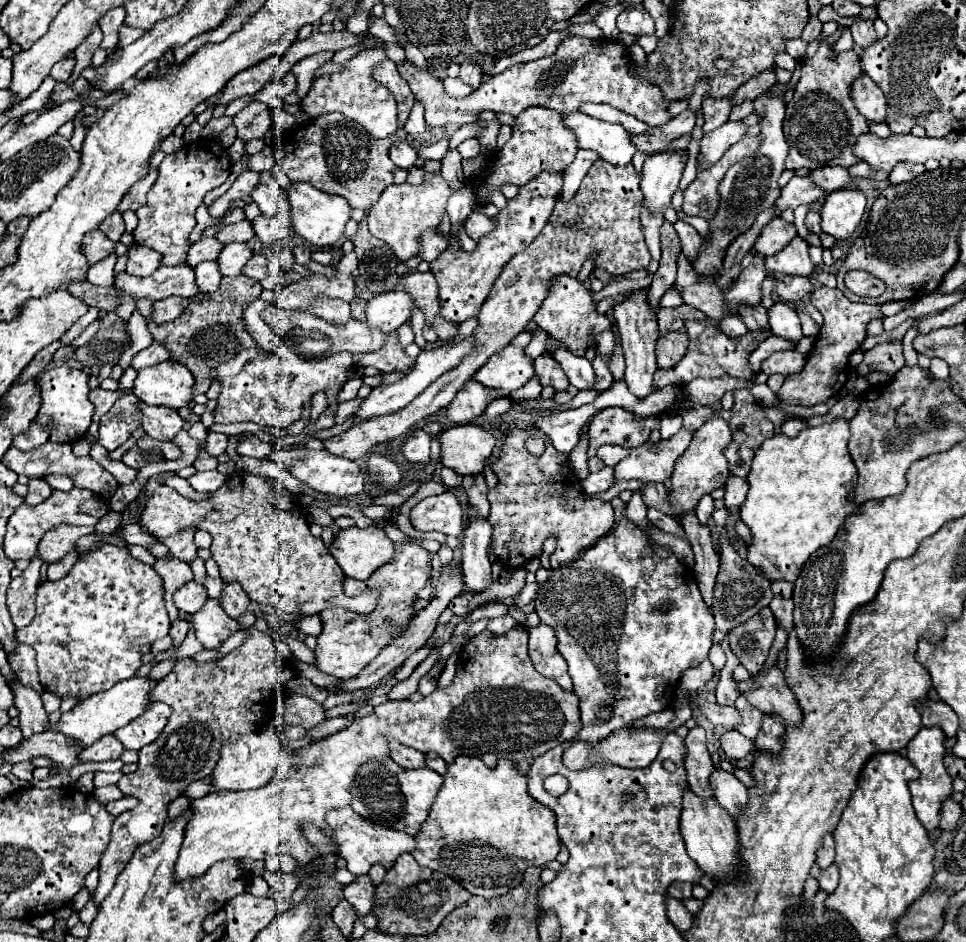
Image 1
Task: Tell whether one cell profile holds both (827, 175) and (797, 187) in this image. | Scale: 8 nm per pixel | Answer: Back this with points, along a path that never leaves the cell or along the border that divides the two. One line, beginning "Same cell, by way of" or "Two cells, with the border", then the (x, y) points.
Two cells, with the border (809, 177), (809, 179), (812, 179), (813, 181), (815, 181), (815, 183), (818, 183), (822, 188), (824, 188), (824, 190), (827, 193)

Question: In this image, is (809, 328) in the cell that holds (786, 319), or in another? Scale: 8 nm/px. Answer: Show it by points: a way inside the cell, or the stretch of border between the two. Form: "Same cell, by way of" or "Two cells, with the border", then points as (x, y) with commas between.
Two cells, with the border (795, 306), (798, 318), (801, 322), (801, 329), (805, 336)

